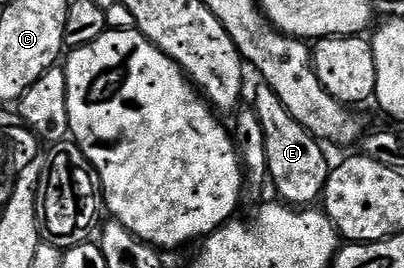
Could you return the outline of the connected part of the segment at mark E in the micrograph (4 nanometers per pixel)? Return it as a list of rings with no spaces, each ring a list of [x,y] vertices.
[[[259,84],[255,90],[253,108],[257,112],[257,120],[261,120],[261,132],[265,132],[265,153],[269,156],[270,185],[284,203],[296,208],[307,208],[318,203],[327,186],[329,165],[324,143],[315,138],[293,116],[289,116],[289,108],[277,100],[277,96],[265,84]]]

